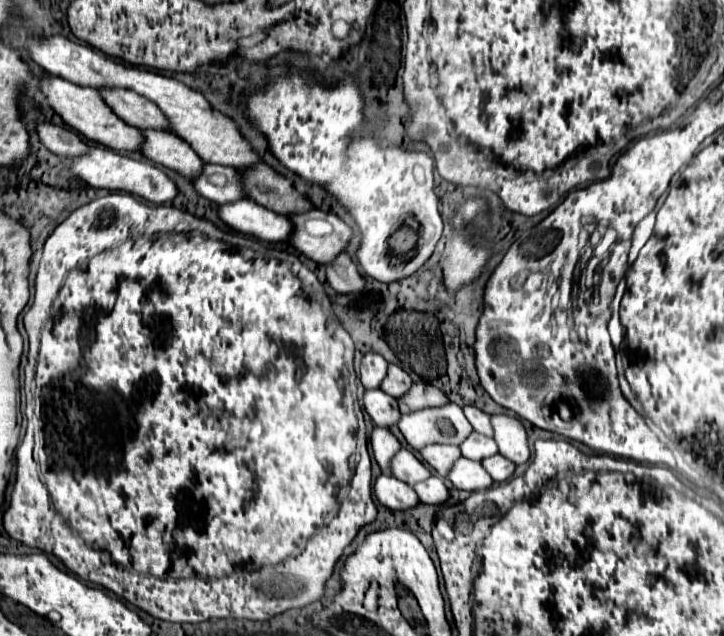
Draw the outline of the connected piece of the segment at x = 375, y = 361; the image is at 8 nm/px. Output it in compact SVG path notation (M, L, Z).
M376 352L364 354L360 362L360 382L364 384L364 388L378 388L386 376L386 366L388 362L380 354Z

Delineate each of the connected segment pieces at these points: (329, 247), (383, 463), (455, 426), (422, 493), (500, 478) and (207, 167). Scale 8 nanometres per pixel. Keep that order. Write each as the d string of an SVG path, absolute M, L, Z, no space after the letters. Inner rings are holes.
M310 208L300 214L288 214L288 218L294 226L290 244L318 264L326 264L340 254L352 236L350 226L346 226L336 214L328 214L318 208ZM316 222L324 224L324 232L320 232L322 228L316 226Z
M374 426L372 434L370 434L370 444L374 450L374 458L380 464L382 472L390 474L390 458L400 450L398 438L388 428Z
M452 402L404 414L398 420L398 428L414 450L428 444L460 444L472 432L462 408Z
M430 476L428 480L414 486L414 492L418 494L420 502L424 504L442 504L448 500L448 488L444 486L442 478Z
M494 454L494 456L490 456L490 458L484 458L484 460L482 460L482 466L488 470L488 474L492 476L494 482L504 482L504 480L508 480L508 478L512 476L514 468L516 468L514 462L506 460L506 458L500 456L500 454Z
M204 164L202 172L192 180L196 192L216 204L232 202L236 198L242 198L242 186L238 172L228 166L218 166L218 164Z

